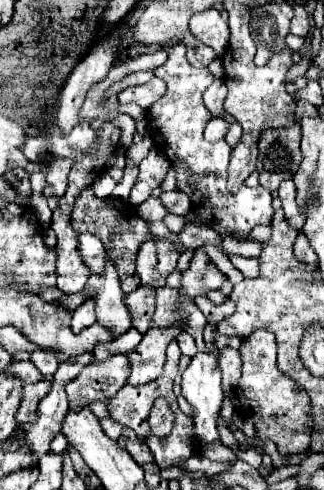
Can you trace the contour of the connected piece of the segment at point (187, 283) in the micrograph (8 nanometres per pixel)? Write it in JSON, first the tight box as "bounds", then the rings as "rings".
{"bounds":[181,248,225,300],"rings":[[[197,248],[191,266],[181,274],[181,292],[189,300],[195,300],[197,296],[205,296],[205,292],[209,290],[217,290],[225,278],[225,274],[209,264],[207,252],[203,248]]]}

